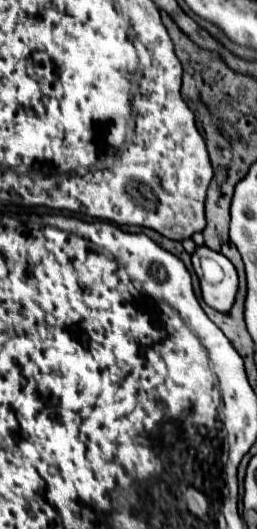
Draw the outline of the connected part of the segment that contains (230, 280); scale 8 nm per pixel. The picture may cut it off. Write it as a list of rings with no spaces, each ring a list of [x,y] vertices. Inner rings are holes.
[[[201,246],[195,250],[193,254],[193,266],[195,270],[199,268],[199,260],[207,256],[207,258],[213,258],[225,272],[225,278],[221,284],[209,284],[201,278],[201,294],[203,294],[203,300],[217,312],[221,314],[229,314],[231,312],[231,306],[235,304],[235,296],[237,296],[237,290],[239,290],[239,278],[237,278],[237,270],[233,266],[233,262],[229,258],[225,258],[223,254],[215,252],[215,250],[209,250],[207,246]]]

